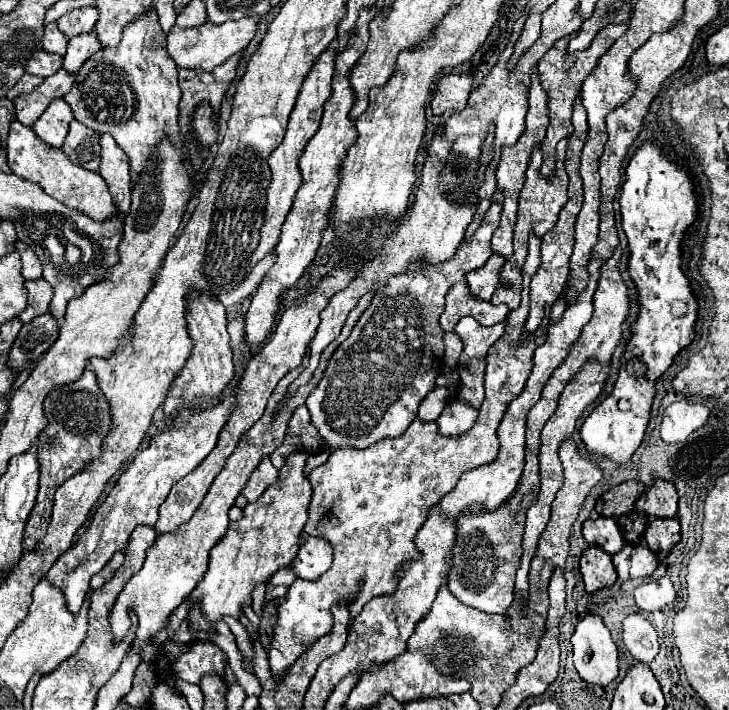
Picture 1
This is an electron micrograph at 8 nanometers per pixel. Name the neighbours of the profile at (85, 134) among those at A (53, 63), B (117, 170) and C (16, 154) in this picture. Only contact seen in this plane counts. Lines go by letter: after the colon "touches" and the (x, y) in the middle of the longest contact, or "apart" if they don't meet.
A: apart
B: touches (100, 152)
C: touches (77, 164)

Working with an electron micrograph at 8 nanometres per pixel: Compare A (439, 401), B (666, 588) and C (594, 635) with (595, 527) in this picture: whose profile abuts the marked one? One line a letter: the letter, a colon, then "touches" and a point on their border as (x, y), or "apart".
A: apart
B: apart
C: apart

